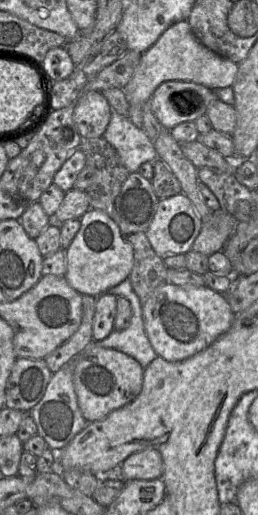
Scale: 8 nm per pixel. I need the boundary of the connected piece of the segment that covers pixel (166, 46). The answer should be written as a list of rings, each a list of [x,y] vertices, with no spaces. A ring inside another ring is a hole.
[[[187,20],[179,21],[166,29],[159,39],[143,53],[132,78],[123,88],[129,103],[129,119],[143,129],[143,108],[156,88],[165,81],[194,82],[212,90],[232,87],[238,72],[238,64],[205,47],[193,34]]]

